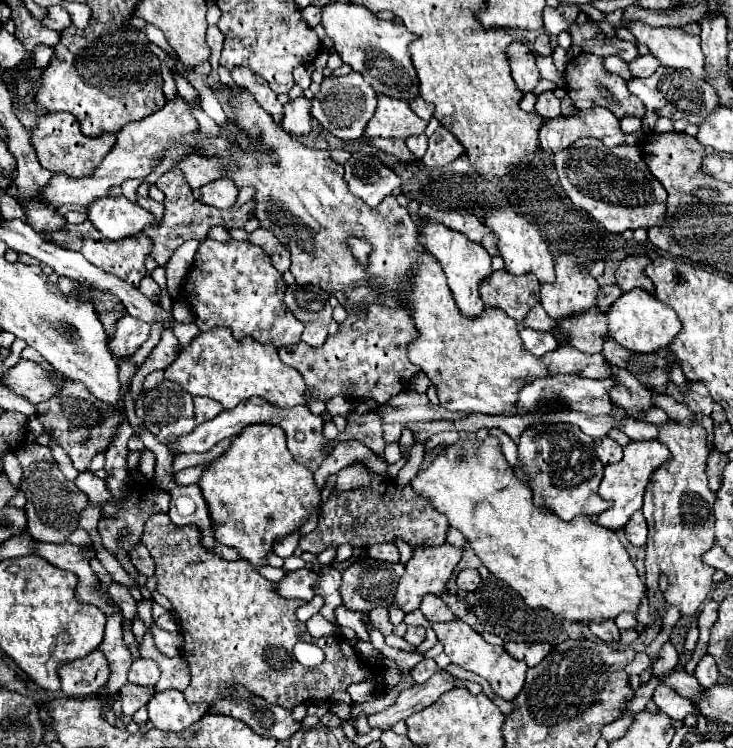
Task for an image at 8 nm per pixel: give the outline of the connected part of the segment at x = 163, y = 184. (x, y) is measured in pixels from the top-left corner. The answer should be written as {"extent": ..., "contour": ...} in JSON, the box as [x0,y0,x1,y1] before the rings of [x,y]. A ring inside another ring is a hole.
{"extent":[144,169,254,265],"contour":[[[172,169],[172,171],[168,171],[166,175],[162,175],[156,185],[158,185],[158,189],[166,195],[164,201],[162,201],[162,205],[164,205],[164,217],[162,217],[162,219],[164,219],[164,221],[162,221],[162,227],[150,227],[150,229],[146,229],[144,233],[154,241],[152,257],[154,257],[156,263],[160,263],[160,265],[164,265],[164,263],[172,257],[172,253],[174,253],[184,241],[188,241],[188,239],[198,239],[198,241],[206,239],[210,227],[222,225],[222,227],[226,227],[226,229],[244,229],[246,221],[254,217],[254,201],[250,201],[250,203],[246,203],[246,205],[242,205],[242,207],[238,207],[238,209],[226,209],[226,211],[222,211],[222,209],[212,209],[212,207],[196,201],[194,195],[192,195],[190,185],[186,183],[186,179],[182,179],[182,171],[178,171],[178,169]]]}

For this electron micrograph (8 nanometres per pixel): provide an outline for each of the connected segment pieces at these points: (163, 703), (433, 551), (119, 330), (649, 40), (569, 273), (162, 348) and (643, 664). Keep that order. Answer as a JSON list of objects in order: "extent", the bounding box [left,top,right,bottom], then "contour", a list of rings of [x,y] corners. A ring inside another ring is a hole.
[{"extent":[148,689,208,729],"contour":[[[176,689],[156,693],[148,703],[148,715],[156,729],[186,729],[208,711],[206,703],[190,705]]]},{"extent":[392,543,462,613],"contour":[[[444,543],[440,547],[416,547],[412,559],[406,563],[406,573],[400,579],[396,599],[394,599],[392,605],[402,609],[404,613],[412,613],[420,607],[424,595],[430,595],[430,593],[432,595],[442,595],[442,591],[444,591],[448,579],[452,577],[452,571],[458,565],[460,557],[462,557],[462,549],[452,547],[450,543]]]},{"extent":[108,315,150,357],"contour":[[[124,315],[116,323],[116,333],[110,339],[108,347],[114,357],[128,357],[140,349],[140,345],[150,337],[150,325],[134,319],[132,315]]]},{"extent":[628,23,706,81],"contour":[[[628,23],[628,29],[634,33],[634,37],[638,39],[638,43],[646,45],[650,49],[650,53],[664,65],[664,67],[674,67],[674,69],[690,69],[690,73],[694,73],[694,77],[704,79],[706,81],[706,57],[702,55],[702,47],[700,47],[700,39],[694,35],[688,35],[680,29],[674,27],[650,27],[644,23]]]},{"extent":[540,255,600,323],"contour":[[[560,255],[556,259],[556,283],[542,285],[540,303],[560,323],[570,315],[594,309],[598,289],[600,285],[586,269],[578,267],[568,255]]]},{"extent":[136,329,180,379],"contour":[[[164,329],[160,343],[154,347],[154,351],[150,353],[150,357],[140,365],[140,369],[136,371],[136,375],[140,379],[144,379],[148,373],[152,373],[156,369],[166,369],[176,359],[178,351],[180,351],[180,343],[178,343],[176,335],[170,329]]]},{"extent":[626,653,652,675],"contour":[[[636,653],[636,657],[626,665],[628,675],[640,675],[642,671],[652,669],[652,659],[646,653]]]}]

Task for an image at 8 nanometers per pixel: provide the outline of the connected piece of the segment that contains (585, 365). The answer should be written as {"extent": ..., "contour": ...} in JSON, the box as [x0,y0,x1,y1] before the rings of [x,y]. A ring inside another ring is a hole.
{"extent":[542,345,612,379],"contour":[[[560,345],[560,349],[546,353],[542,361],[550,367],[552,375],[568,373],[568,375],[582,375],[592,379],[610,379],[612,369],[606,363],[602,353],[582,353],[570,345]]]}

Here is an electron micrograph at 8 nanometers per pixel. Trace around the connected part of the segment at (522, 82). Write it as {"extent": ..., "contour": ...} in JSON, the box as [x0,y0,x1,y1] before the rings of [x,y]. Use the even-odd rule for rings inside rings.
{"extent":[508,43,542,93],"contour":[[[512,43],[508,47],[508,55],[510,55],[512,77],[518,89],[524,93],[534,91],[534,87],[540,83],[542,77],[540,77],[540,71],[536,67],[536,57],[530,51],[530,47],[524,43]]]}

